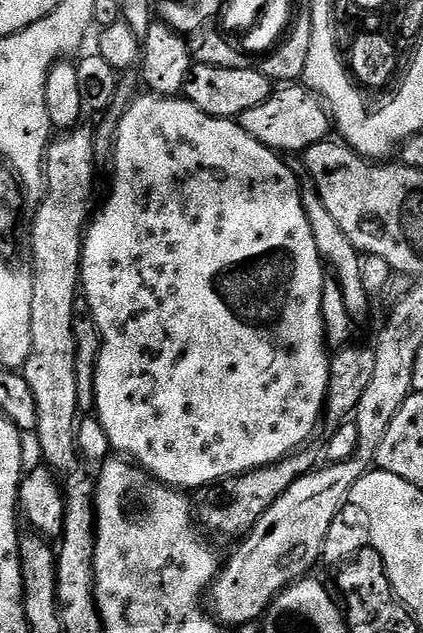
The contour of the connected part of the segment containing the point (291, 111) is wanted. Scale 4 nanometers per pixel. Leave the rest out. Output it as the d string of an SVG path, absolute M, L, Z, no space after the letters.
M288 84L277 89L265 102L258 104L258 108L246 108L246 112L240 114L238 121L243 130L250 132L250 136L258 140L258 144L285 155L299 155L329 137L330 114L319 100L321 99L307 86Z

